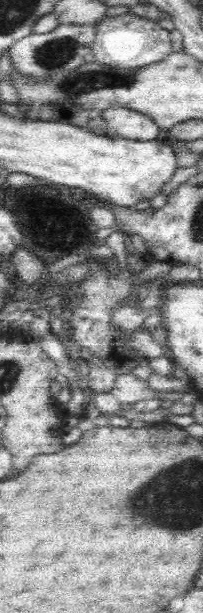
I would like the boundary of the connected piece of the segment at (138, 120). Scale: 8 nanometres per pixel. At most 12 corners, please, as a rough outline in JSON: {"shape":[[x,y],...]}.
{"shape":[[119,106],[101,116],[117,136],[153,141],[159,126],[146,115]]}

